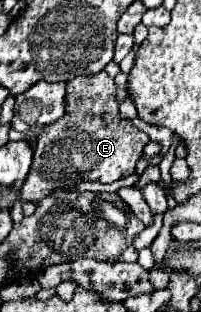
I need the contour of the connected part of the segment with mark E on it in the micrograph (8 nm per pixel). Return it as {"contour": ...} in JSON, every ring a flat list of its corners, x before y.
{"contour":[[106,71,70,79,66,83,66,115,50,123,36,139,32,169,22,183,20,199,38,203,66,185,80,181,112,183,132,175,150,137,138,131,132,121,122,119,118,105,116,83]]}

